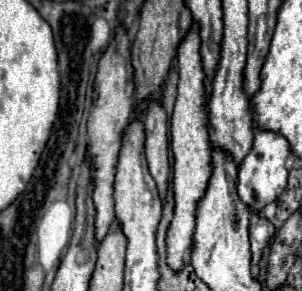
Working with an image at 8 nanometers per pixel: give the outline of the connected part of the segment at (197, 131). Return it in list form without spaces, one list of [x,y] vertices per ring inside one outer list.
[[[192,24],[190,34],[178,46],[178,100],[174,106],[174,114],[170,120],[170,134],[172,134],[172,152],[174,152],[174,200],[176,212],[174,220],[168,230],[168,264],[178,270],[182,268],[184,254],[190,252],[192,234],[194,234],[194,214],[196,204],[204,196],[212,166],[210,166],[210,138],[206,128],[206,108],[204,108],[204,72],[200,64],[200,38],[198,28]]]

